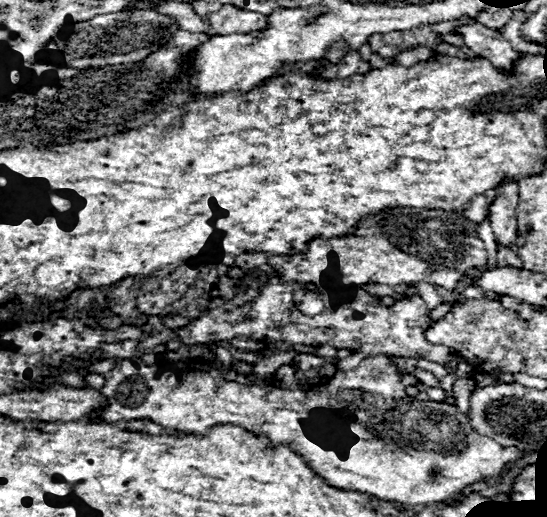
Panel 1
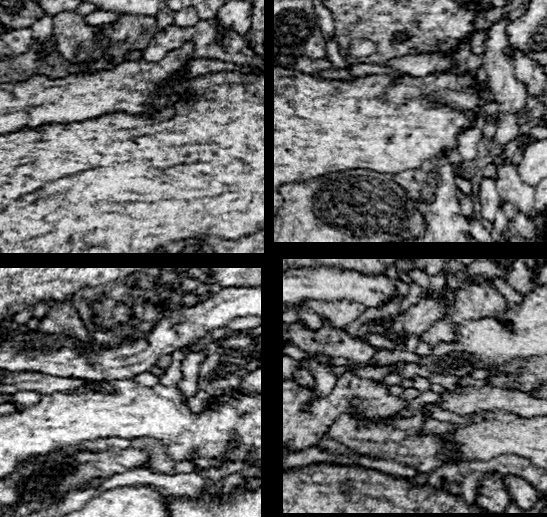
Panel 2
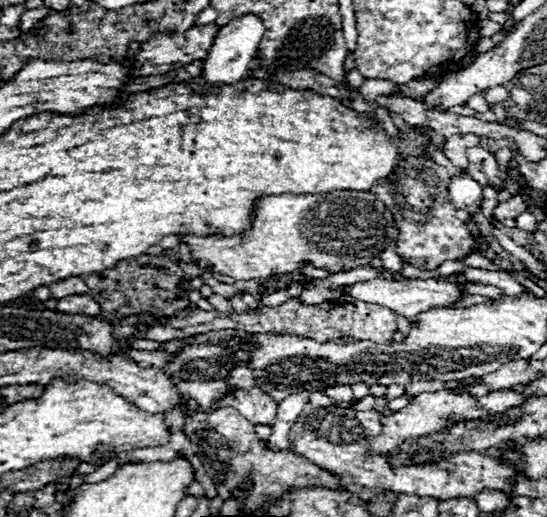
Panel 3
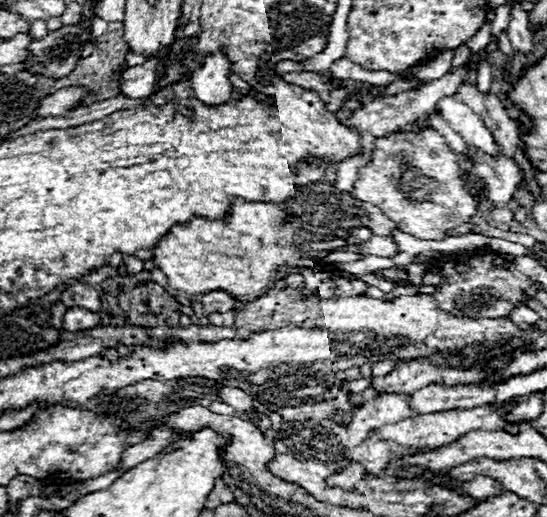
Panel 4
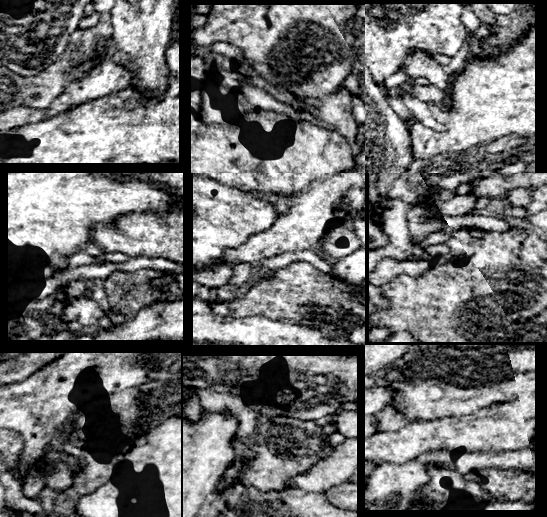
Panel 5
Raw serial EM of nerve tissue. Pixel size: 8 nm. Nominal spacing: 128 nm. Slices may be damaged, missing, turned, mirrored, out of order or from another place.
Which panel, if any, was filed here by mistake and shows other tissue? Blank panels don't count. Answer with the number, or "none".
none

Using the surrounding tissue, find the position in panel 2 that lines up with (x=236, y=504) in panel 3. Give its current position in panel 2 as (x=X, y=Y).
(x=237, y=516)

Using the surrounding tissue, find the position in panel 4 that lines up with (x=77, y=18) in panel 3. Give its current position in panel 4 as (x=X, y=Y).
(x=97, y=39)

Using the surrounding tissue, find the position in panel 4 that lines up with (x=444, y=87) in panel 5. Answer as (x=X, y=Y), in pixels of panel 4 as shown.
(x=468, y=77)

